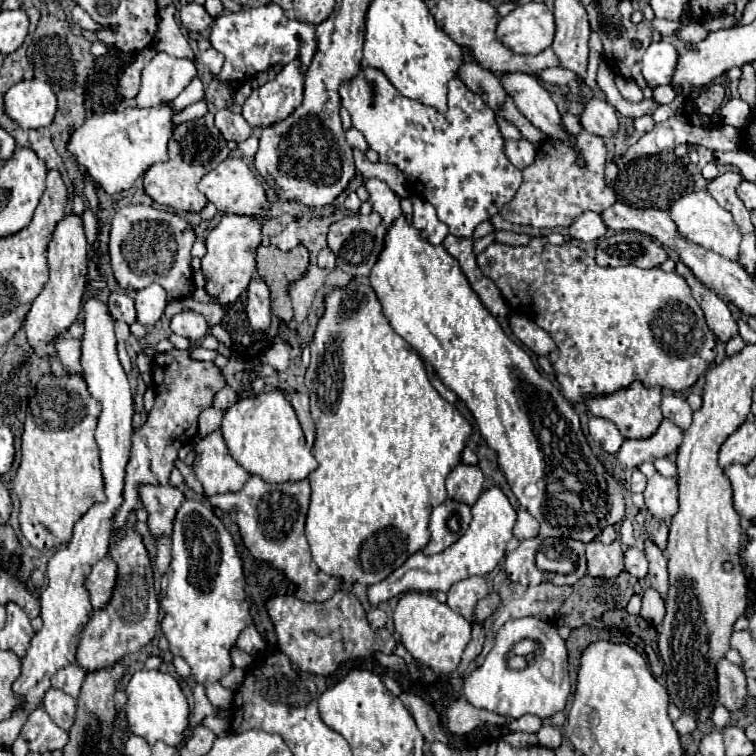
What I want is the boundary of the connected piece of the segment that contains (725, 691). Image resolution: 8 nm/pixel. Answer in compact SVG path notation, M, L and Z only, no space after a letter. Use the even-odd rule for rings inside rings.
M721 659L717 665L717 683L719 683L719 699L717 699L719 705L723 705L729 713L739 711L747 701L745 673L727 659Z

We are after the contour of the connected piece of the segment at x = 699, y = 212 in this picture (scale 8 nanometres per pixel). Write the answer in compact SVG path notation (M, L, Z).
M695 191L689 193L685 197L681 197L677 203L671 205L669 209L671 219L675 221L675 225L679 227L679 233L685 235L687 239L691 239L693 243L715 251L717 255L737 261L739 259L739 241L741 241L741 231L737 227L737 223L733 221L733 215L723 209L707 191Z

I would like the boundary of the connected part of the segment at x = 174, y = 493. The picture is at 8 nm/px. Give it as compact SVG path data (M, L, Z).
M139 485L139 499L143 509L147 511L147 527L155 541L161 537L169 537L173 533L173 519L185 495L171 485Z

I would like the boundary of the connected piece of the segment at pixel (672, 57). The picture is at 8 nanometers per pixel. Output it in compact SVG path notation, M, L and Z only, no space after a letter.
M653 41L641 61L641 71L651 89L669 85L677 65L677 49L669 41Z

